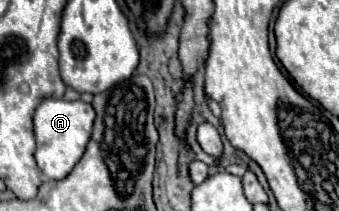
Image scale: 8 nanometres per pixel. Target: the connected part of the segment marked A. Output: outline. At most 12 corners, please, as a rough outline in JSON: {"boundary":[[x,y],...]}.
{"boundary":[[46,98],[34,114],[36,162],[66,178],[92,136],[94,108]]}

